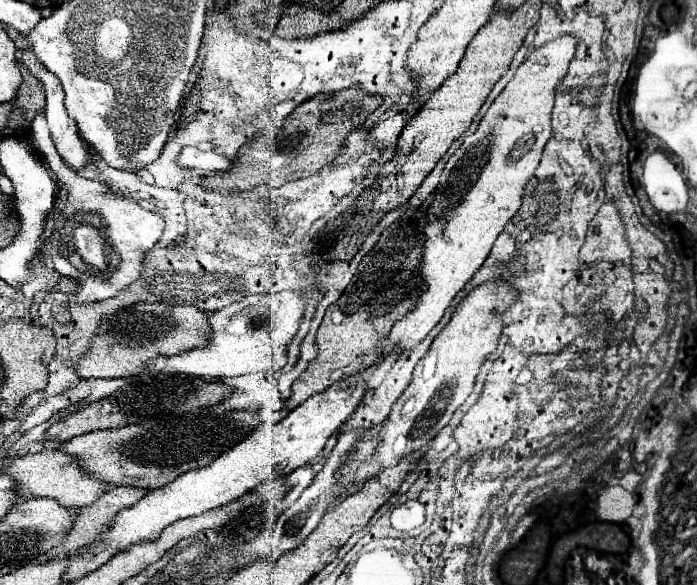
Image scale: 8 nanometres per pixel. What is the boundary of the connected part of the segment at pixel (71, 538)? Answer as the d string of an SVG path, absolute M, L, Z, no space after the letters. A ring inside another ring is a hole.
M118 486L118 488L106 490L90 506L80 508L78 516L74 518L72 530L62 538L62 542L56 548L52 548L46 554L48 560L72 554L78 548L92 542L112 522L112 518L114 518L114 514L118 514L118 510L132 506L134 502L138 502L138 498L142 498L142 494L146 494L146 490L138 490L138 488L130 488L130 486Z

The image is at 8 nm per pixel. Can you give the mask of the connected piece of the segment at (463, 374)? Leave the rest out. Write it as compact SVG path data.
M496 280L492 284L478 286L464 298L464 302L452 314L450 324L434 338L422 362L416 364L412 382L400 394L398 402L392 404L388 418L380 424L380 442L374 448L374 454L360 464L354 482L346 488L346 492L352 494L360 490L366 480L380 474L380 470L396 466L404 456L426 446L450 422L454 410L462 406L472 392L480 364L496 350L496 342L502 330L498 314L514 302L514 296L516 290L512 286L508 286L504 280Z

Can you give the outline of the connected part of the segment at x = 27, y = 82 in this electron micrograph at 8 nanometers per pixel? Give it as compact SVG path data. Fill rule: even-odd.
M20 64L20 68L24 72L24 84L20 88L20 96L16 100L16 106L24 110L24 114L28 116L28 120L34 120L34 114L38 110L42 110L46 96L44 96L44 90L42 90L42 84L32 74L28 74L26 66Z

